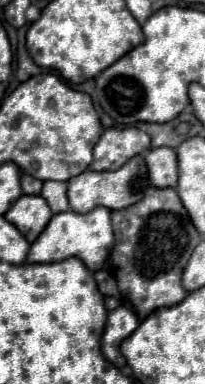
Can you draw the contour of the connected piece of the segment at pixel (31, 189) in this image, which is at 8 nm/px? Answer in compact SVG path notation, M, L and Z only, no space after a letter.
M21 175L21 187L23 187L25 195L39 195L43 183L31 175Z

